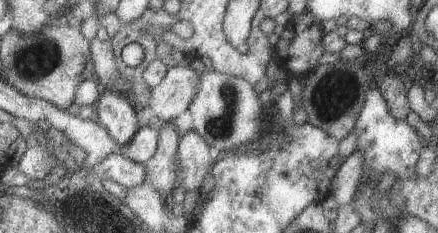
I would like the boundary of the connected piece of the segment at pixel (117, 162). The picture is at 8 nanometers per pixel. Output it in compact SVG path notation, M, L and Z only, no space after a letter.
M116 154L106 156L101 164L108 180L120 184L125 189L145 183L143 164L131 162L130 159Z

